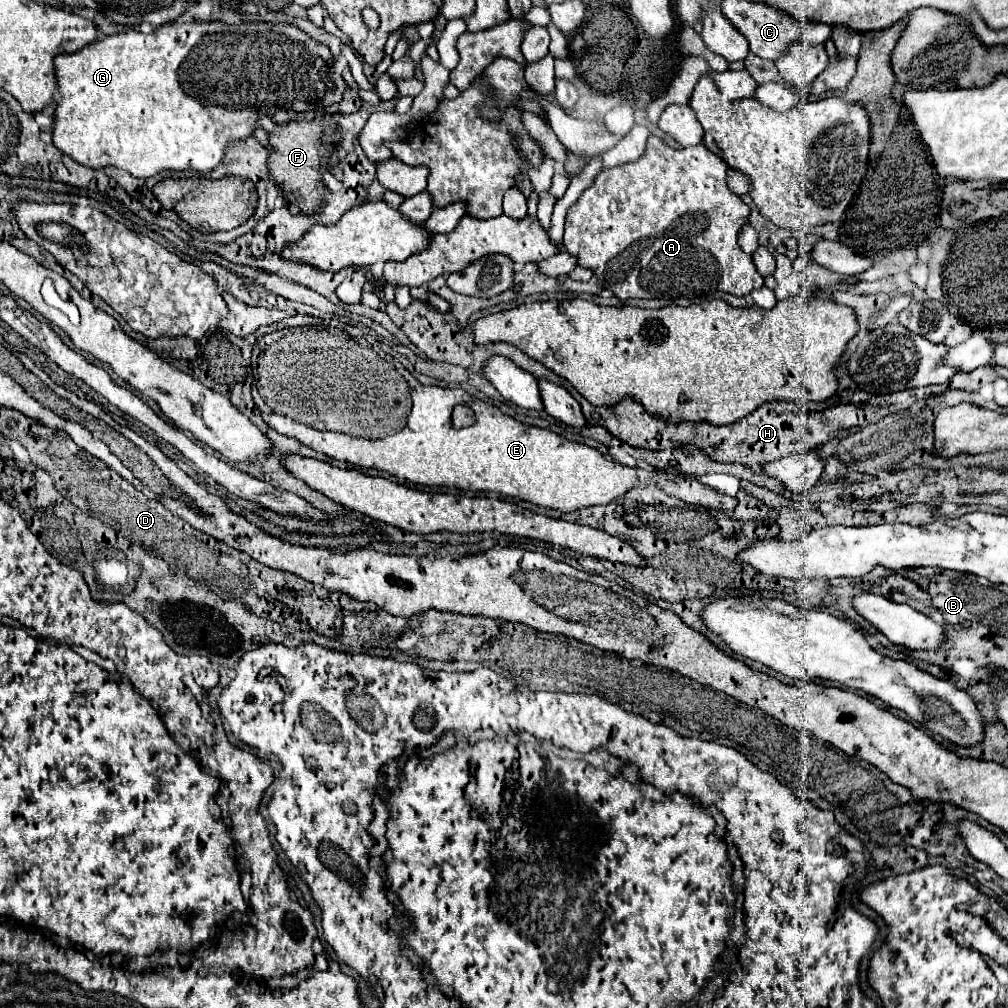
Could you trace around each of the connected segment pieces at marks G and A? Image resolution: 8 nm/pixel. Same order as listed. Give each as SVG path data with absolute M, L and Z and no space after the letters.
M187 22L187 24L163 24L151 34L129 30L125 34L105 36L101 42L95 40L89 46L81 48L75 54L59 54L55 56L55 78L57 78L57 106L53 114L53 144L67 156L71 156L77 164L87 168L105 168L115 166L129 172L135 178L151 178L161 174L163 170L213 170L225 152L225 144L231 140L245 140L257 122L255 108L259 114L273 118L277 108L293 108L297 112L319 110L319 106L339 104L345 92L345 82L341 76L333 74L331 64L319 56L321 46L303 34L299 28L289 24L223 24L223 22Z
M651 136L647 140L645 154L637 162L615 166L615 168L603 168L599 172L599 176L595 178L593 186L583 190L583 194L577 198L577 202L569 208L569 212L565 216L565 240L563 242L567 244L567 252L571 252L571 256L577 258L579 266L593 270L595 278L607 290L611 290L621 302L625 302L629 298L649 298L649 300L667 298L677 306L689 306L693 302L709 298L713 292L727 292L727 294L733 294L733 296L747 296L749 292L763 286L763 278L757 272L753 260L745 252L741 252L741 248L737 244L739 228L747 222L747 216L749 216L749 206L743 204L743 200L729 190L729 186L727 186L727 164L719 156L709 152L703 144L683 148L683 150L673 150L663 140L659 140L657 136Z

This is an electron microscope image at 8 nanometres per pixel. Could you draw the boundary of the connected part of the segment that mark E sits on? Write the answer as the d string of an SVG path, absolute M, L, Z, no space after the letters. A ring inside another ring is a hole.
M413 378L413 388L409 394L411 408L407 408L407 420L403 422L403 428L399 432L393 432L391 436L351 436L351 432L319 432L319 428L307 428L307 436L291 436L299 440L301 444L327 454L329 458L359 466L359 468L373 468L381 472L389 472L401 480L409 480L413 484L423 486L453 486L461 490L473 490L473 492L497 492L511 498L521 498L527 502L533 502L543 508L555 508L561 512L573 512L585 506L595 504L609 504L617 496L623 496L629 488L645 482L645 484L657 484L663 492L667 492L673 498L679 498L687 504L703 506L709 510L719 512L733 512L737 506L737 498L725 496L715 492L709 486L703 486L695 478L687 478L683 474L665 470L665 472L645 472L633 466L623 466L613 460L607 460L599 450L589 448L579 442L571 442L563 436L557 436L551 430L535 428L521 424L513 420L511 416L505 416L499 408L485 404L483 400L477 400L475 396L467 394L462 389L439 388L439 386L423 386ZM455 404L467 404L475 412L475 424L455 430L451 426L451 410Z

